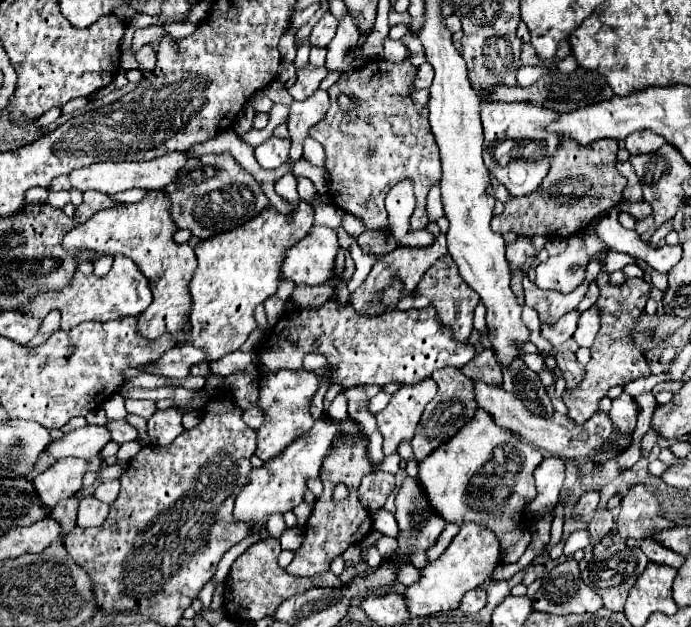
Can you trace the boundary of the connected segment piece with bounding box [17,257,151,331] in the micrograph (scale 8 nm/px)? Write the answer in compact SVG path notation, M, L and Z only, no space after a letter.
M115 257L111 271L105 277L97 275L83 275L79 269L73 275L73 281L63 289L51 289L45 293L39 293L31 299L27 299L25 305L19 305L17 311L31 317L45 317L49 311L61 313L61 329L69 331L77 323L83 321L113 321L119 317L129 315L141 315L145 307L149 307L151 293L149 293L149 281L141 277L141 271L133 261L125 257Z

